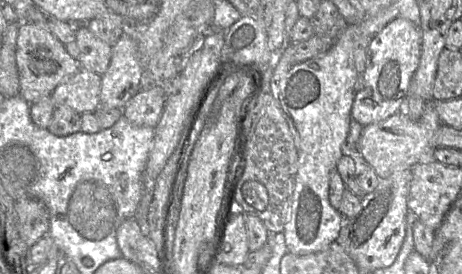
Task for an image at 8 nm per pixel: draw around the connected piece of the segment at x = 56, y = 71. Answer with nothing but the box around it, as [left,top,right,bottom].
[16,22,80,104]

